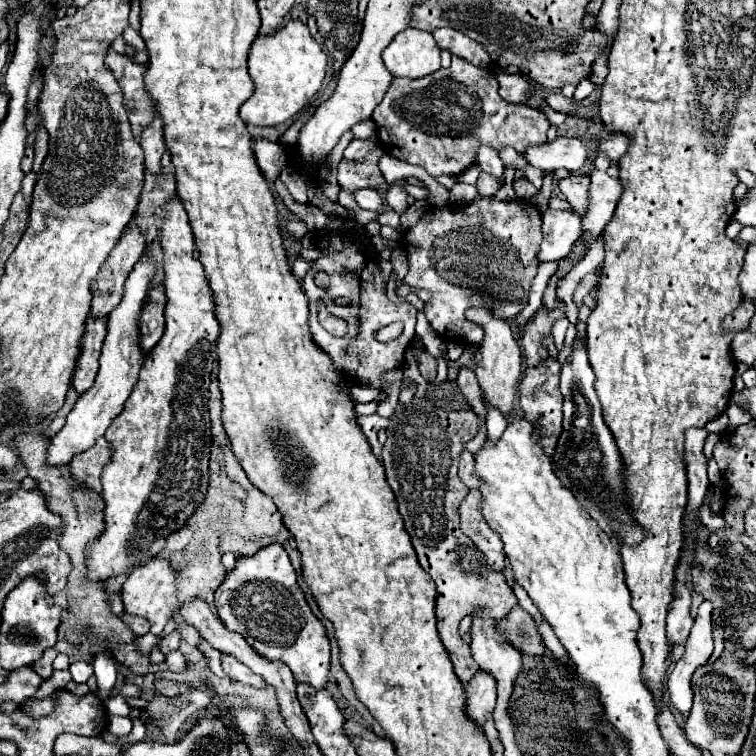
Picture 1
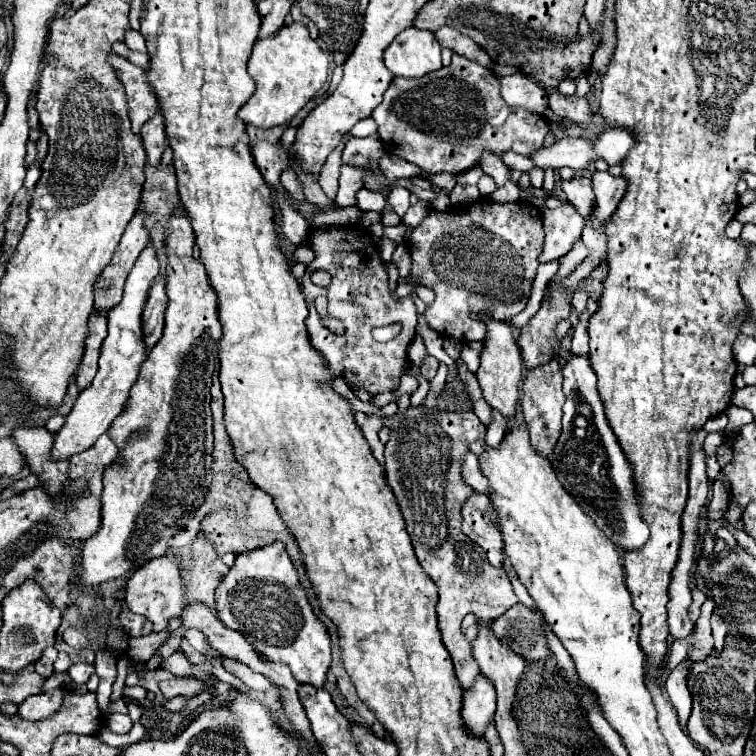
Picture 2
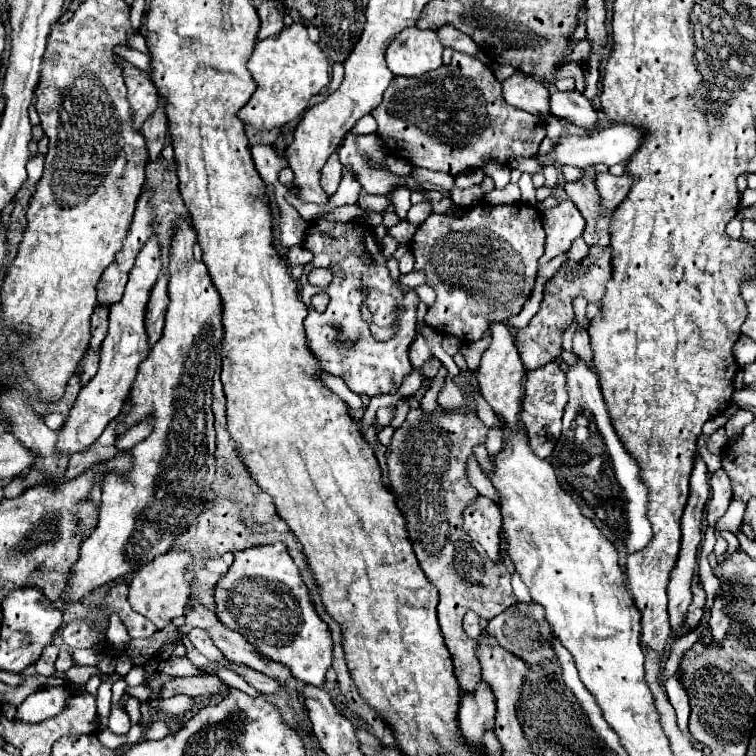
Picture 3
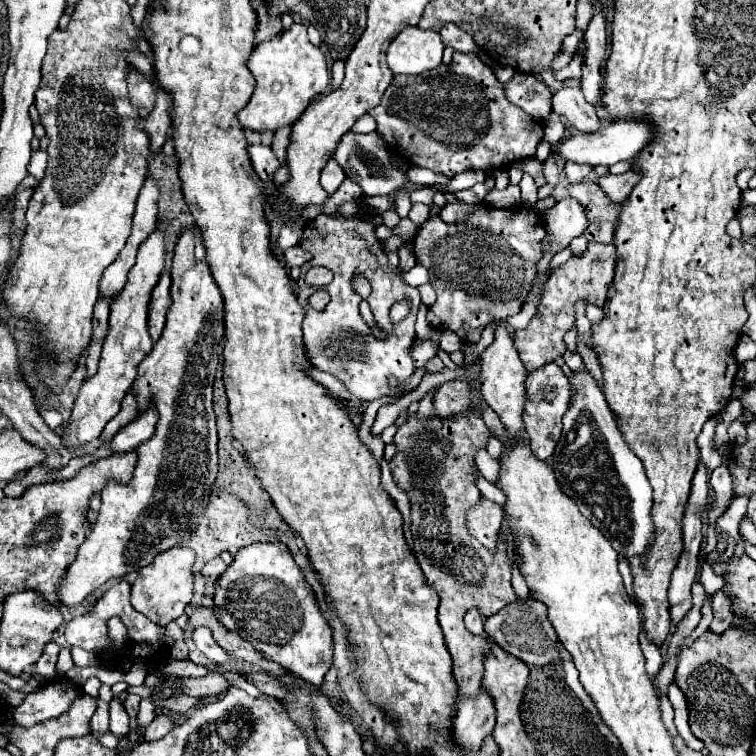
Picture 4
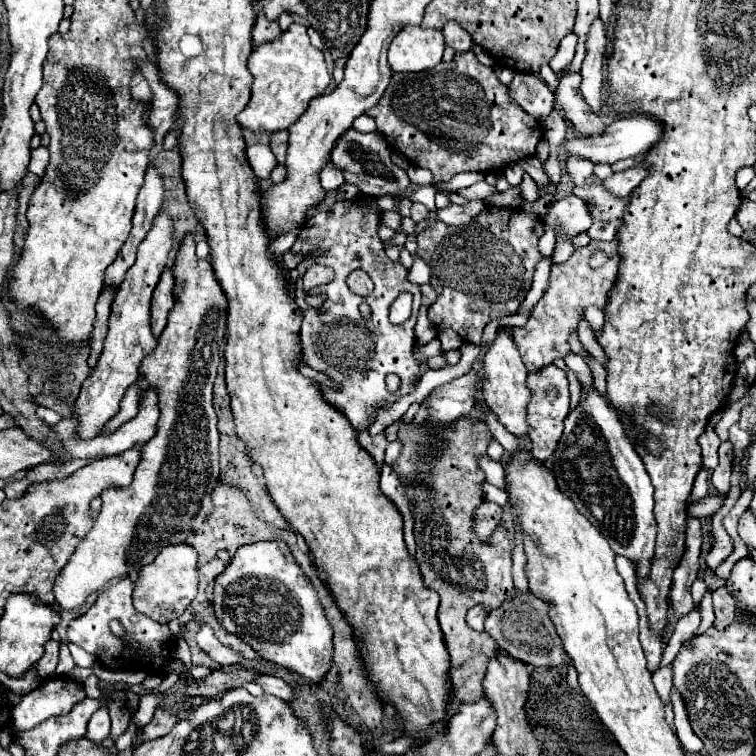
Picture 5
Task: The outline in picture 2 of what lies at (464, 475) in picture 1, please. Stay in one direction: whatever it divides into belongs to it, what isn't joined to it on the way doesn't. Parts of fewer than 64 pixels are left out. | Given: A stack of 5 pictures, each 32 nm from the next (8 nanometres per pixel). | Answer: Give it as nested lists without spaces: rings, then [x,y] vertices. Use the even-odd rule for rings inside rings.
[[[466,454],[464,462],[462,462],[462,476],[464,476],[466,484],[472,486],[476,492],[484,492],[486,496],[490,494],[488,478],[480,472],[480,468],[478,468],[478,458],[476,458],[474,454]]]

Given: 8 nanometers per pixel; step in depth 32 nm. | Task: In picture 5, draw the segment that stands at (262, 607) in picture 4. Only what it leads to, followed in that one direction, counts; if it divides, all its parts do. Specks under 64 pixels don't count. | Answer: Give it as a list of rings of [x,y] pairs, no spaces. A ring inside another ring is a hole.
[[[276,540],[246,544],[234,552],[234,556],[230,558],[224,572],[218,574],[214,580],[212,610],[214,610],[216,618],[220,620],[220,626],[226,632],[244,640],[246,644],[250,644],[252,650],[262,660],[284,666],[316,684],[322,682],[324,674],[332,666],[332,626],[326,620],[318,594],[316,594],[312,582],[302,572],[302,568],[296,564],[296,560]],[[266,580],[272,580],[272,584],[266,584]],[[262,622],[264,622],[264,626],[262,626]],[[266,626],[270,628],[270,636],[262,634]]]

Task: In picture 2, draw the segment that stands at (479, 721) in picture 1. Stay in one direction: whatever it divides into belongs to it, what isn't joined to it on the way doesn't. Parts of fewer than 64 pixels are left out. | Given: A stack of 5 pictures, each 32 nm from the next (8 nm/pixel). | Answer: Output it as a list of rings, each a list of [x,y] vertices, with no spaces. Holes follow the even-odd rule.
[[[476,678],[474,686],[464,692],[462,700],[462,722],[470,736],[480,738],[488,724],[492,724],[496,712],[496,692],[488,680]]]

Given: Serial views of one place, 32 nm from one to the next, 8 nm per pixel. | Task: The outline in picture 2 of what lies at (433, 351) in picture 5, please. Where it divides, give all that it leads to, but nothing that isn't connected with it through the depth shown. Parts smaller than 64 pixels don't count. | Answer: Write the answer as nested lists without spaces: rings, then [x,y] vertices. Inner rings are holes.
[[[416,336],[414,338],[414,344],[410,346],[410,350],[408,350],[408,358],[410,358],[410,362],[412,362],[412,366],[414,368],[420,368],[422,366],[422,360],[428,356],[428,350],[426,350],[426,346],[424,346],[424,340],[422,340],[422,336]]]

